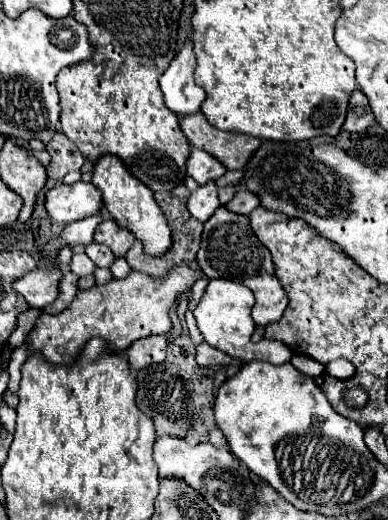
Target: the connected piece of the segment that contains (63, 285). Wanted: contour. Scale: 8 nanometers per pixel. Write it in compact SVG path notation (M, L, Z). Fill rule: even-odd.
M66 273L66 275L60 279L60 285L58 285L58 297L56 297L56 301L54 301L54 303L50 303L48 307L44 307L44 309L42 309L42 313L56 315L56 313L64 311L64 309L70 305L70 301L74 299L76 291L78 291L76 281L78 281L78 277L76 277L74 273Z

